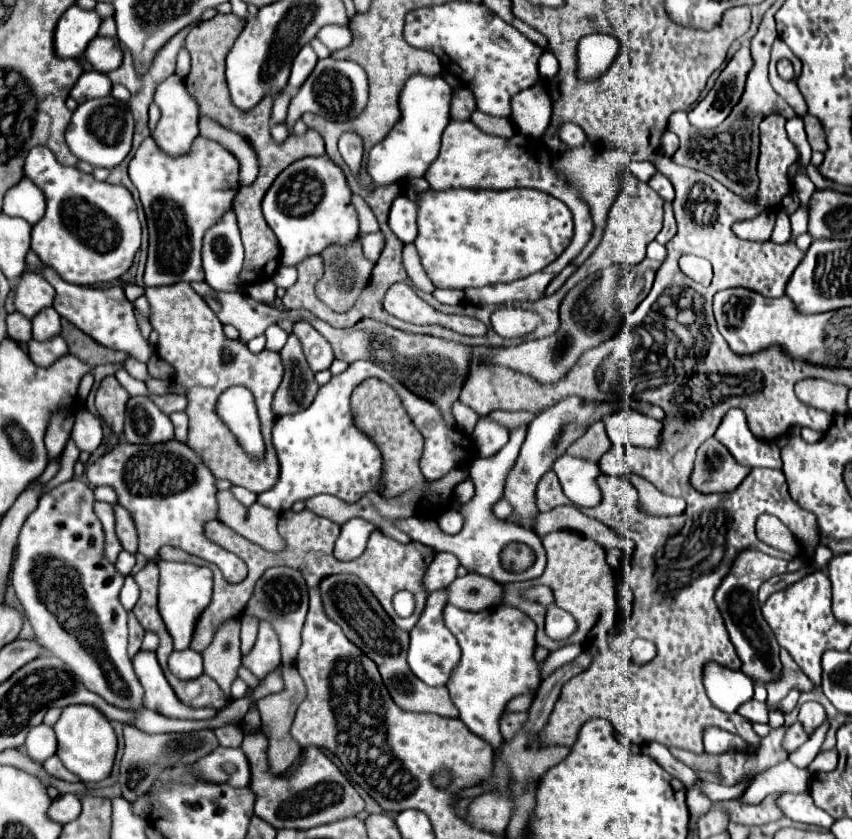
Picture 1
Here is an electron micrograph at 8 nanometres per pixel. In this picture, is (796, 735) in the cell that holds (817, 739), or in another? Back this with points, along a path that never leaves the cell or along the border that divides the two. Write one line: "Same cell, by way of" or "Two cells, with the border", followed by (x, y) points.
Two cells, with the border (788, 753), (798, 750), (805, 742), (807, 742), (807, 740), (809, 740), (810, 735)

